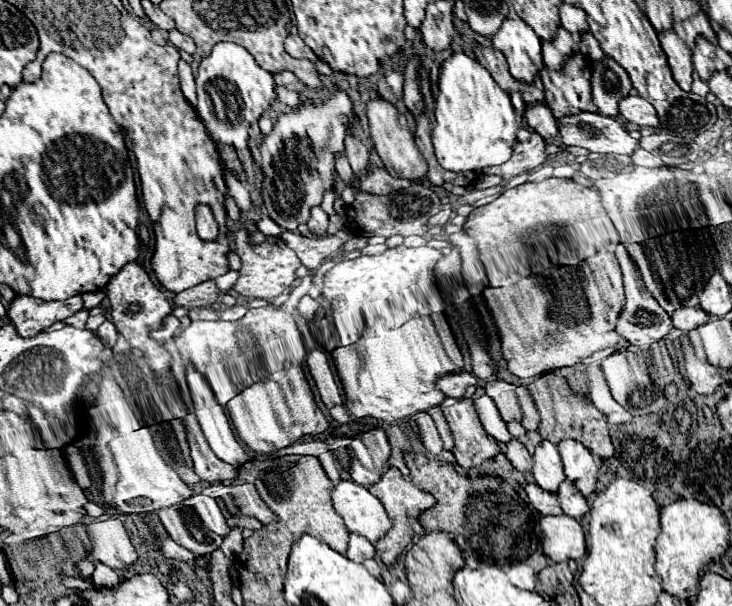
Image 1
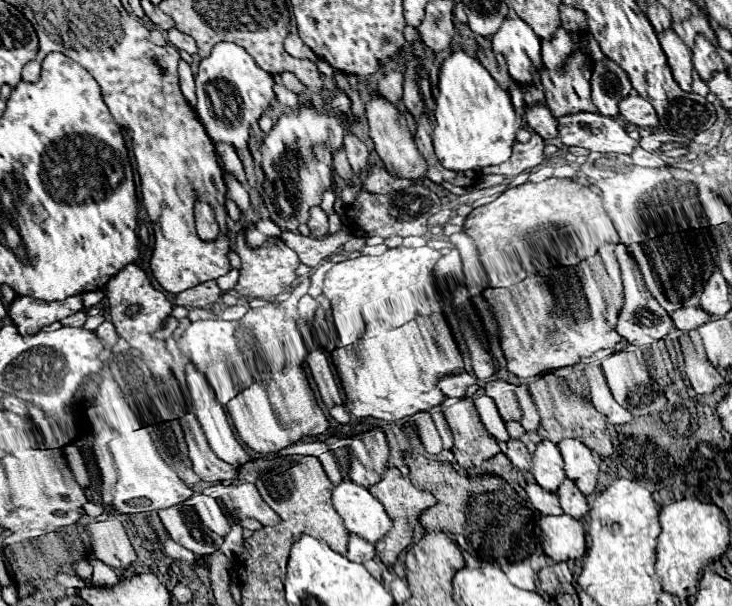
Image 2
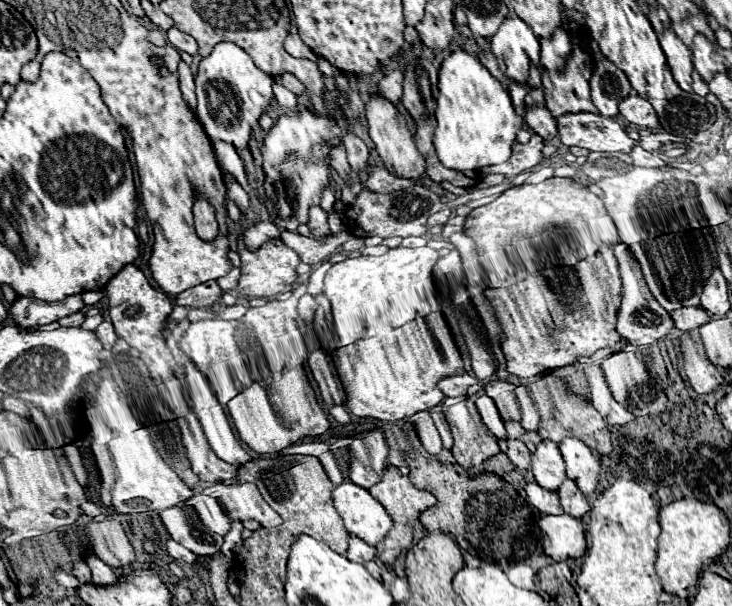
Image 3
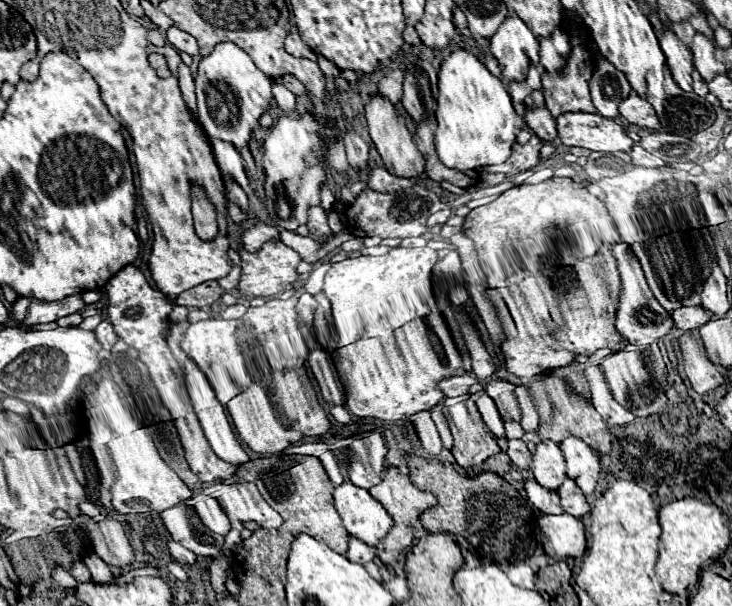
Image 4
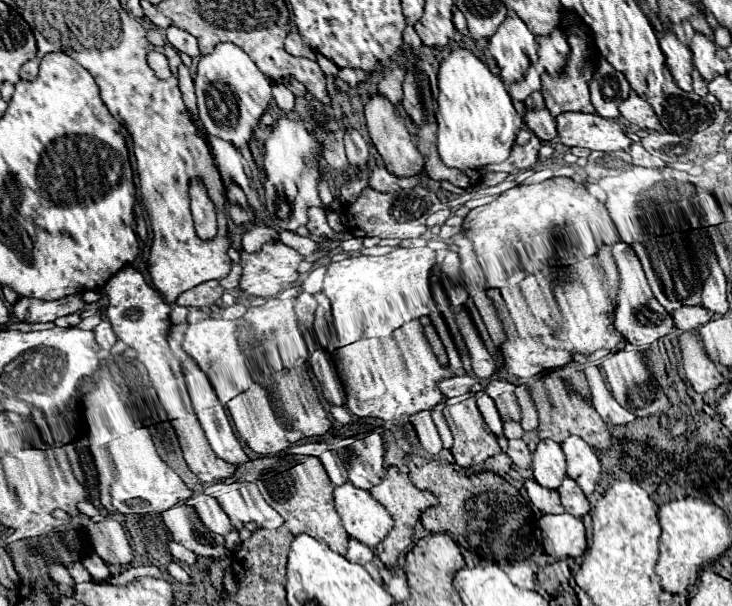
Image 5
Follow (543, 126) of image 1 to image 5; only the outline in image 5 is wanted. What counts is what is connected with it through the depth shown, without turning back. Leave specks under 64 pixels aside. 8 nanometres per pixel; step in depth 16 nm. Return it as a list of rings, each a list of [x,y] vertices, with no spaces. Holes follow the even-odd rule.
[[[538,108],[528,110],[526,116],[524,116],[524,122],[542,142],[550,142],[550,140],[554,140],[558,136],[556,120],[546,108],[542,108],[542,110],[538,110]]]

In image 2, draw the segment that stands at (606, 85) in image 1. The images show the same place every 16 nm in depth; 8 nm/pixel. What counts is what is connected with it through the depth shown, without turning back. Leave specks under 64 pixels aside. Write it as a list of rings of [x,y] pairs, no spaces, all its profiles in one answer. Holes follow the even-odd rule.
[[[602,58],[600,62],[594,64],[590,84],[592,84],[592,102],[604,116],[616,116],[618,102],[632,90],[628,74],[610,58]]]

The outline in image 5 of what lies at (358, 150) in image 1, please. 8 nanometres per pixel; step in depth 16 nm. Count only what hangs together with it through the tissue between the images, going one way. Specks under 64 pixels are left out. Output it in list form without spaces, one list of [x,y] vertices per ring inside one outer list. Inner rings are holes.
[[[346,130],[344,134],[344,146],[346,146],[346,156],[350,166],[364,170],[368,162],[368,144],[356,130]]]

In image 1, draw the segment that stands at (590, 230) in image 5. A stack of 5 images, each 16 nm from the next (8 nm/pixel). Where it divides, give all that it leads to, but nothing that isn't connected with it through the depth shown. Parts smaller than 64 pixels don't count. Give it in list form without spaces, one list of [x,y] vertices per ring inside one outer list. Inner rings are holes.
[[[560,178],[526,182],[522,186],[502,192],[494,202],[474,208],[464,224],[464,230],[468,236],[476,240],[480,250],[480,260],[484,260],[482,264],[486,268],[492,286],[516,284],[516,280],[522,280],[526,276],[516,286],[486,288],[482,292],[492,312],[492,318],[498,326],[498,334],[502,342],[502,358],[506,360],[508,370],[512,374],[516,374],[518,378],[532,378],[538,374],[552,372],[556,368],[574,366],[584,358],[592,356],[594,352],[616,346],[620,342],[620,336],[616,334],[616,322],[624,308],[626,296],[624,296],[622,272],[614,256],[614,248],[618,244],[618,232],[612,220],[608,218],[606,210],[602,208],[600,196],[590,186],[578,184],[574,180],[560,180]],[[540,196],[556,196],[556,200],[542,204]]]

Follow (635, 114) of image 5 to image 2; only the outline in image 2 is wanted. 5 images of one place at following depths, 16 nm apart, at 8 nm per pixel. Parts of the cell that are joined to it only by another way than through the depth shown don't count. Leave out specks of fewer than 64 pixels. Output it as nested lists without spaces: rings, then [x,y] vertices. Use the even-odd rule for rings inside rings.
[[[630,92],[624,100],[620,100],[620,114],[636,124],[636,126],[648,126],[648,128],[658,128],[658,116],[654,106],[644,100],[642,96],[638,96],[636,92]]]

